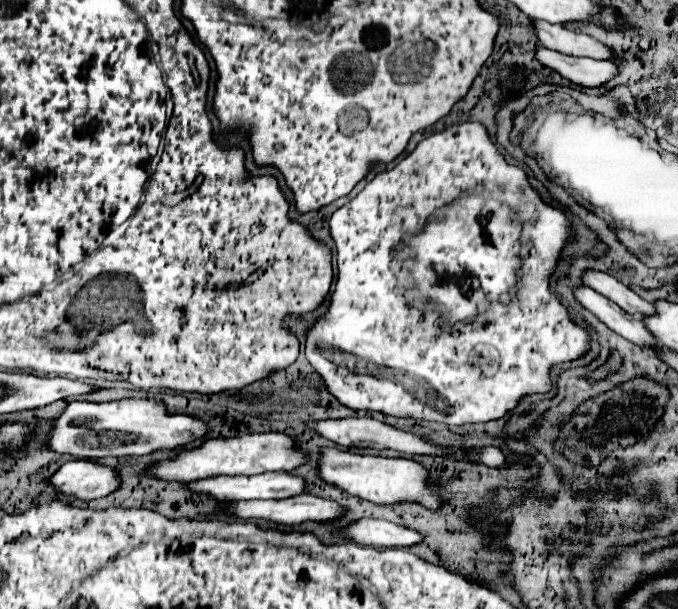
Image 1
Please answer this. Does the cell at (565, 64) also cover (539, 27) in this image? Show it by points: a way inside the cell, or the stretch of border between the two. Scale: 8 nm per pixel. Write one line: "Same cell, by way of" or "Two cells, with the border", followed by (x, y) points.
Two cells, with the border (538, 44), (565, 55), (611, 60)

